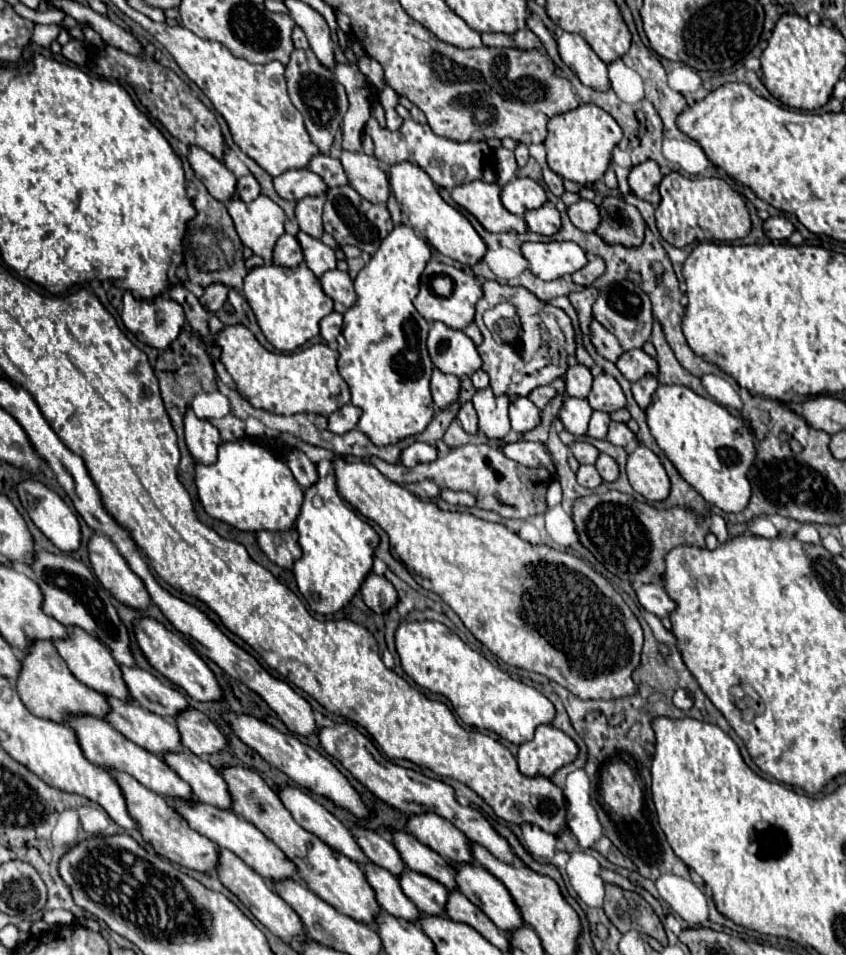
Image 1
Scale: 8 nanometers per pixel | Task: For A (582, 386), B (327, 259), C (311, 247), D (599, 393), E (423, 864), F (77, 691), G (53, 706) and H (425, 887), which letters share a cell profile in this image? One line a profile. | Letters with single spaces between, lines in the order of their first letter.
A
B C
D
E
F G
H

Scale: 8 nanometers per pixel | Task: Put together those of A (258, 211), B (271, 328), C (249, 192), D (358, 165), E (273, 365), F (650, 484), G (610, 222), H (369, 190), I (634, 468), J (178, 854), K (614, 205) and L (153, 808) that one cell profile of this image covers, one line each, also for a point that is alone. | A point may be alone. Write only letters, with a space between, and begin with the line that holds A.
A
B
C
D H
E
F I
G K
J L

